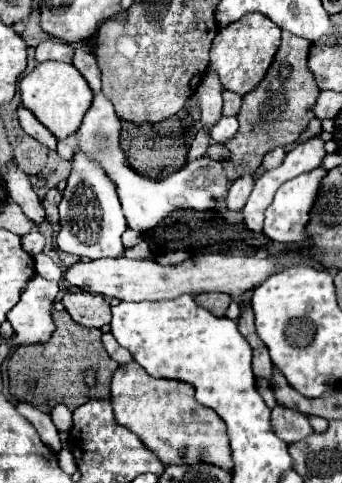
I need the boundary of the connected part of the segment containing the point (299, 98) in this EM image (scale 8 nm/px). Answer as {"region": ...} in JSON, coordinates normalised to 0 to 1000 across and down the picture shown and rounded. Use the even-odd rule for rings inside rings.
{"region":[[[827,64],[822,97],[816,97],[775,164],[734,193],[722,193],[711,201],[711,217],[693,238],[699,271],[664,296],[617,296],[611,300],[599,325],[617,325],[617,329],[652,337],[670,379],[681,379],[687,371],[699,371],[716,358],[740,358],[763,342],[769,321],[787,317],[792,308],[863,296],[874,288],[880,271],[915,246],[915,217],[933,201],[933,180],[915,164],[915,151],[898,139],[904,97],[909,97],[909,85],[868,77],[845,64]]]}

